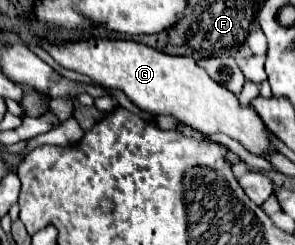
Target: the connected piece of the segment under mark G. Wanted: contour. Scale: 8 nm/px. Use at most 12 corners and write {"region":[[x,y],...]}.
{"region":[[134,40],[40,46],[150,114],[272,152],[252,108],[190,56]]}

